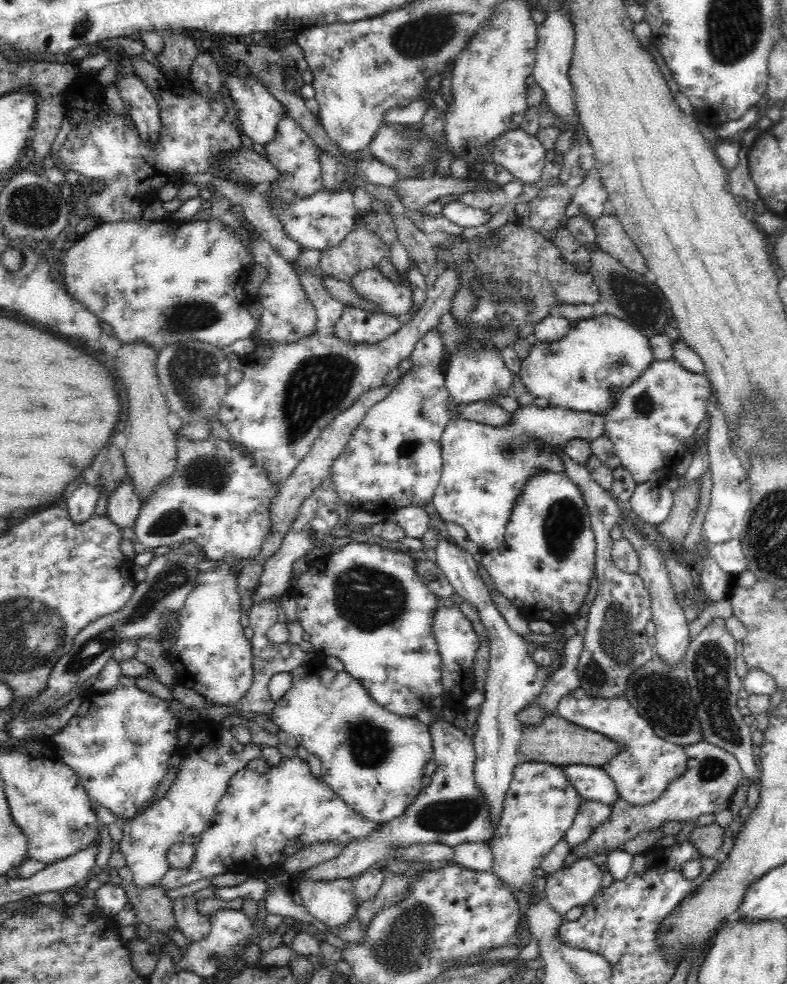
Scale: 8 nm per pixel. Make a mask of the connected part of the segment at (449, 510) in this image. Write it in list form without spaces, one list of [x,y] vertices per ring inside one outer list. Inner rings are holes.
[[[520,407],[513,414],[513,425],[494,428],[466,419],[454,419],[442,433],[443,467],[441,479],[433,496],[433,504],[440,518],[466,529],[469,539],[483,553],[498,548],[505,539],[505,528],[518,492],[526,478],[536,470],[548,468],[565,472],[560,459],[552,453],[540,451],[532,438],[545,442],[551,450],[563,450],[568,440],[597,439],[606,432],[603,415],[576,412],[560,407]]]

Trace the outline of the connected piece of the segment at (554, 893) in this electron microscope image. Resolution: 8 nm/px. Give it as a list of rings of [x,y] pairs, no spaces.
[[[578,859],[569,867],[565,869],[560,868],[555,873],[547,876],[545,889],[548,904],[555,913],[562,917],[575,906],[589,903],[600,890],[602,879],[603,871],[600,869],[600,866],[594,864],[594,861],[590,859]]]

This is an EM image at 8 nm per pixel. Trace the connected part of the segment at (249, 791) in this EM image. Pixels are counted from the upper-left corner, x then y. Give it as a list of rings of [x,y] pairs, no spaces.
[[[299,757],[285,758],[277,766],[271,766],[268,774],[260,775],[252,769],[244,767],[239,770],[230,781],[226,794],[217,804],[212,823],[202,833],[201,839],[194,844],[196,858],[187,869],[170,869],[161,878],[160,887],[166,892],[192,884],[200,878],[216,876],[224,873],[244,873],[254,876],[268,871],[275,873],[281,869],[285,858],[293,856],[304,846],[315,842],[336,842],[342,847],[350,840],[368,836],[378,823],[362,819],[358,813],[350,811],[342,799],[334,796],[334,792],[321,779],[314,778],[308,763]]]

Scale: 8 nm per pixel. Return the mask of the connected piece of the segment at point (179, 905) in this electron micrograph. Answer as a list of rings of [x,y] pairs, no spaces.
[[[178,897],[173,900],[175,919],[179,930],[190,943],[204,940],[210,934],[210,921],[196,910],[194,897]]]

